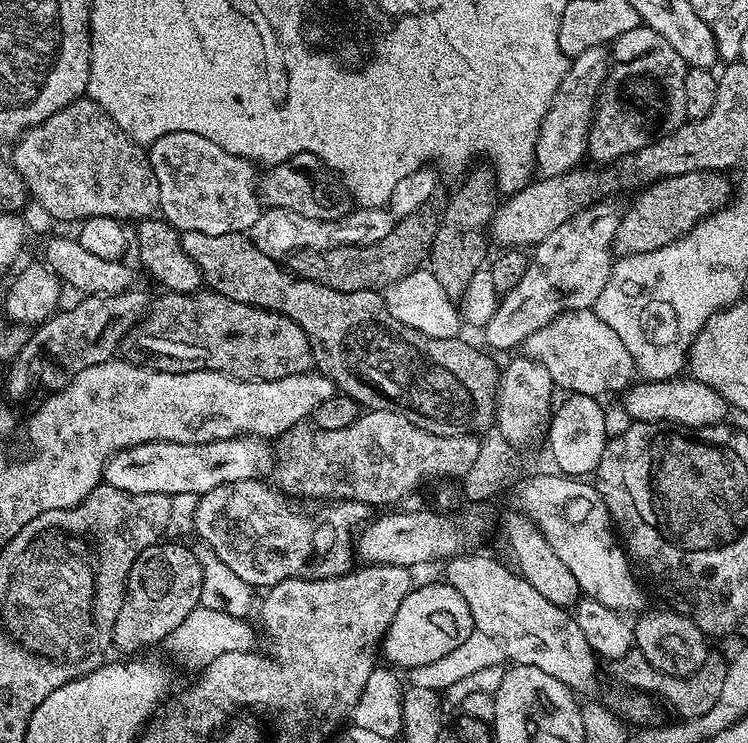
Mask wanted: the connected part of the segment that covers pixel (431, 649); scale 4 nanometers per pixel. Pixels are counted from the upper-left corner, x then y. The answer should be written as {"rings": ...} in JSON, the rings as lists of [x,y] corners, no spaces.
{"rings":[[[441,582],[426,585],[425,588],[413,587],[394,614],[383,638],[382,652],[384,656],[389,656],[393,665],[404,660],[404,669],[424,666],[464,643],[473,629],[470,606],[466,606],[462,594],[458,594],[454,586]]]}

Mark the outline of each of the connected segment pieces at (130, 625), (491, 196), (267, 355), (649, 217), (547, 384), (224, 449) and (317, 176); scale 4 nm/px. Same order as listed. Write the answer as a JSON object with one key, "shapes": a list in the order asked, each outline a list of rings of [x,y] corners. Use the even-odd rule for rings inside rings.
{"shapes":[[[[161,542],[146,546],[142,554],[134,558],[130,566],[128,580],[124,583],[122,606],[118,610],[118,618],[112,631],[112,648],[120,652],[140,652],[151,644],[167,641],[168,635],[176,627],[178,621],[186,614],[201,607],[203,584],[203,566],[201,557],[196,557],[184,544],[167,544]]],[[[475,167],[463,177],[464,182],[457,186],[456,193],[449,198],[444,213],[439,213],[432,251],[426,257],[427,267],[434,274],[434,278],[438,278],[442,290],[446,290],[453,302],[461,299],[466,286],[470,286],[470,278],[474,278],[476,271],[485,267],[489,259],[489,241],[484,241],[480,235],[483,232],[485,235],[486,229],[491,225],[492,215],[498,207],[498,191],[496,176],[491,167],[483,167]]],[[[197,290],[194,292],[168,292],[160,301],[153,303],[148,308],[146,315],[139,323],[133,325],[120,341],[119,351],[123,359],[129,360],[132,364],[142,364],[145,369],[153,368],[159,372],[225,372],[227,376],[232,376],[235,380],[277,380],[286,378],[294,374],[313,371],[312,355],[314,349],[308,340],[308,335],[289,316],[283,316],[281,312],[271,312],[269,308],[255,308],[253,304],[243,304],[234,302],[234,298],[226,298],[223,294],[211,290]]],[[[719,171],[691,172],[655,180],[647,185],[639,193],[641,196],[628,209],[623,209],[616,237],[612,239],[613,253],[617,257],[642,254],[685,236],[699,220],[705,220],[711,212],[717,212],[729,203],[732,188],[724,176],[727,175]]],[[[527,358],[512,360],[505,372],[503,369],[498,380],[495,423],[510,445],[525,450],[534,447],[535,444],[545,443],[550,417],[553,415],[552,392],[554,393],[554,385],[550,374],[546,366],[542,366],[536,360]]],[[[236,437],[234,439],[215,440],[201,444],[183,444],[182,442],[146,442],[142,446],[127,448],[116,452],[104,465],[102,480],[109,488],[126,490],[130,494],[166,494],[173,498],[192,496],[199,498],[204,492],[213,490],[223,483],[261,479],[271,473],[274,454],[271,447],[259,437]]],[[[294,153],[281,164],[273,164],[259,177],[258,199],[265,209],[292,210],[306,218],[340,219],[352,211],[354,201],[327,165],[312,153]]]]}

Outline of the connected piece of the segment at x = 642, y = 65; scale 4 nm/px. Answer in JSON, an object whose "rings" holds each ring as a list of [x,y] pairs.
{"rings":[[[641,26],[626,30],[618,41],[618,47],[626,55],[632,56],[621,64],[613,63],[608,69],[608,76],[600,88],[596,110],[592,114],[592,128],[588,131],[588,156],[600,162],[615,162],[645,148],[659,136],[669,136],[676,128],[682,127],[688,120],[686,114],[686,74],[689,67],[684,63],[682,54],[670,46],[654,29]]]}

